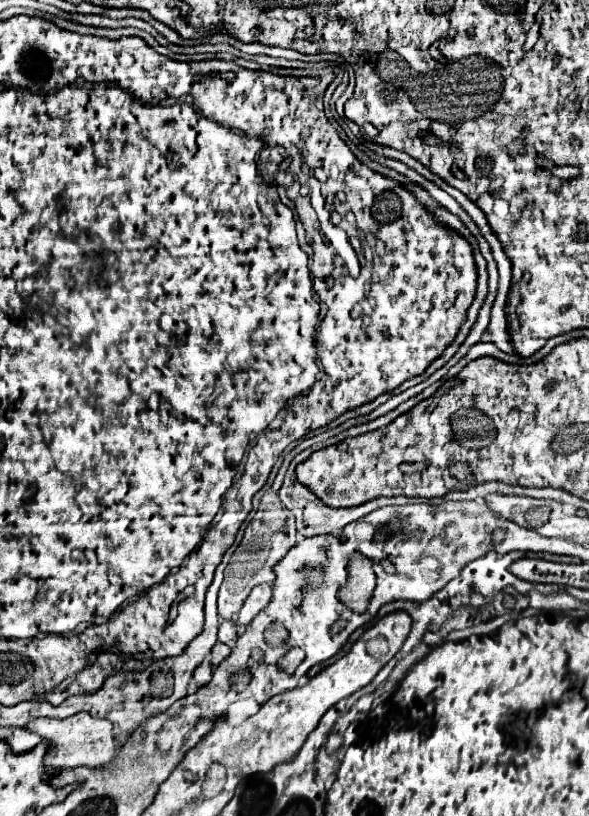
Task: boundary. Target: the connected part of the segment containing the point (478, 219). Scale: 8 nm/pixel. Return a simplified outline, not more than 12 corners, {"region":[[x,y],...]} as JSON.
{"region":[[454,188],[452,197],[470,215],[480,230],[490,225],[485,214]]}

